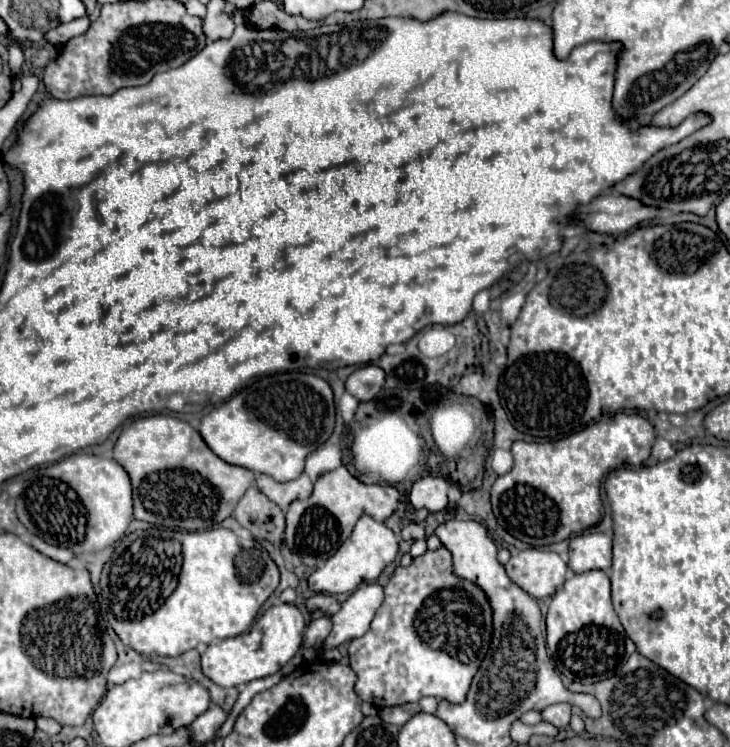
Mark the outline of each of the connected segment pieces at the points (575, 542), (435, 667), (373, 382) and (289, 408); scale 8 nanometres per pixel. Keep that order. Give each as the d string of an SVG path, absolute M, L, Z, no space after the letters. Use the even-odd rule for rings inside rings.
M600 532L578 534L570 540L568 568L576 574L588 570L608 570L612 566L612 538Z
M444 546L414 558L408 568L398 566L384 586L384 592L386 598L376 610L370 630L364 636L354 638L348 646L350 668L356 674L354 692L378 710L416 702L424 696L444 698L452 704L464 702L472 676L488 650L492 634L492 610L484 592L452 574L452 556Z
M368 364L354 370L346 380L346 390L360 402L372 400L382 386L384 386L384 370L376 364Z
M280 372L252 380L244 390L202 418L200 434L228 464L262 472L274 480L294 480L304 472L306 456L334 432L334 392L326 380L304 372Z

